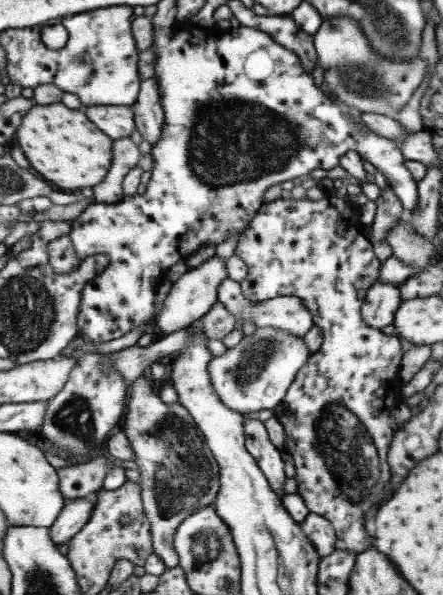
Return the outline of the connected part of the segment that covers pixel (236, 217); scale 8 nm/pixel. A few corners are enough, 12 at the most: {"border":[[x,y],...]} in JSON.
{"border":[[252,26],[155,29],[143,194],[72,221],[79,330],[152,331],[168,269],[356,151],[407,214],[394,139]]}

